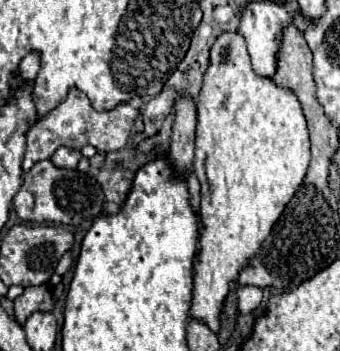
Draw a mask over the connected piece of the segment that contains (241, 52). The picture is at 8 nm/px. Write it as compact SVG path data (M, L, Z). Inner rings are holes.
M225 31L221 35L215 37L213 45L211 45L211 55L209 55L209 67L203 75L203 87L199 93L199 103L197 103L197 141L195 141L195 159L193 159L193 171L199 177L201 183L201 221L205 225L203 229L203 237L199 239L201 245L201 255L199 255L199 265L195 265L195 285L193 285L193 305L191 305L191 313L195 313L195 317L203 317L203 321L207 321L207 325L211 325L211 329L215 329L215 333L219 331L219 313L223 307L223 301L229 293L229 283L235 281L235 277L239 275L239 269L247 263L247 257L251 257L251 253L259 253L259 245L265 241L265 237L271 233L271 225L275 225L275 221L279 219L279 215L283 213L287 201L291 201L291 197L295 195L295 191L299 189L299 185L303 183L303 177L307 173L307 165L309 165L309 133L307 133L307 121L301 109L299 99L295 97L295 93L287 87L279 87L275 83L275 79L269 77L261 77L253 71L251 67L251 59L247 53L247 43L245 37L239 31Z

